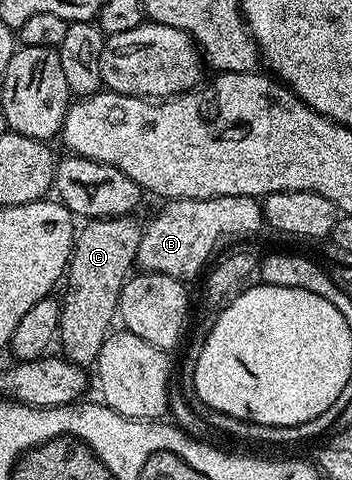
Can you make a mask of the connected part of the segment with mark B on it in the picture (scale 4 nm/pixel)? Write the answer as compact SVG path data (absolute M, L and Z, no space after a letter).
M253 195L171 199L161 206L154 220L143 226L136 263L143 272L173 279L191 281L198 274L201 276L207 270L210 254L217 249L222 235L254 235L264 227L263 204Z

